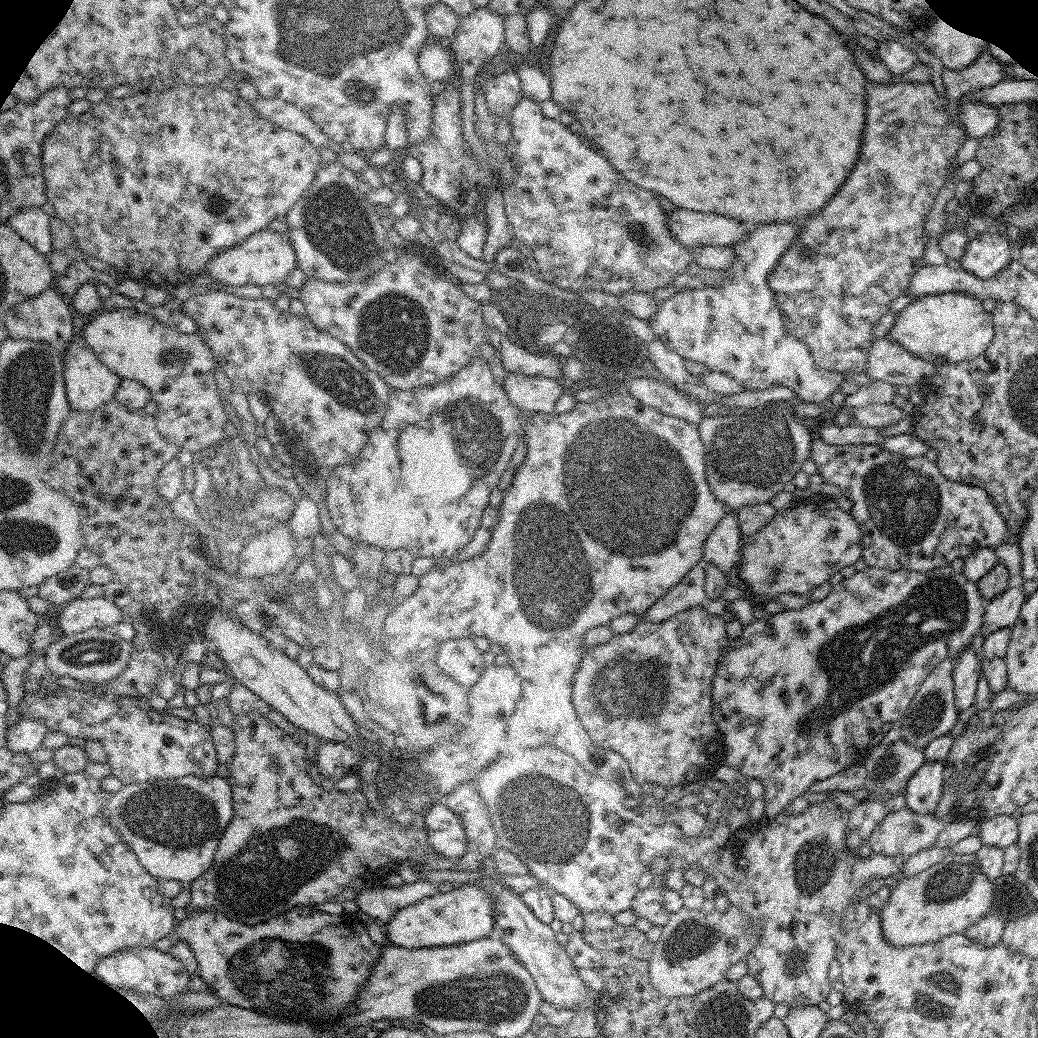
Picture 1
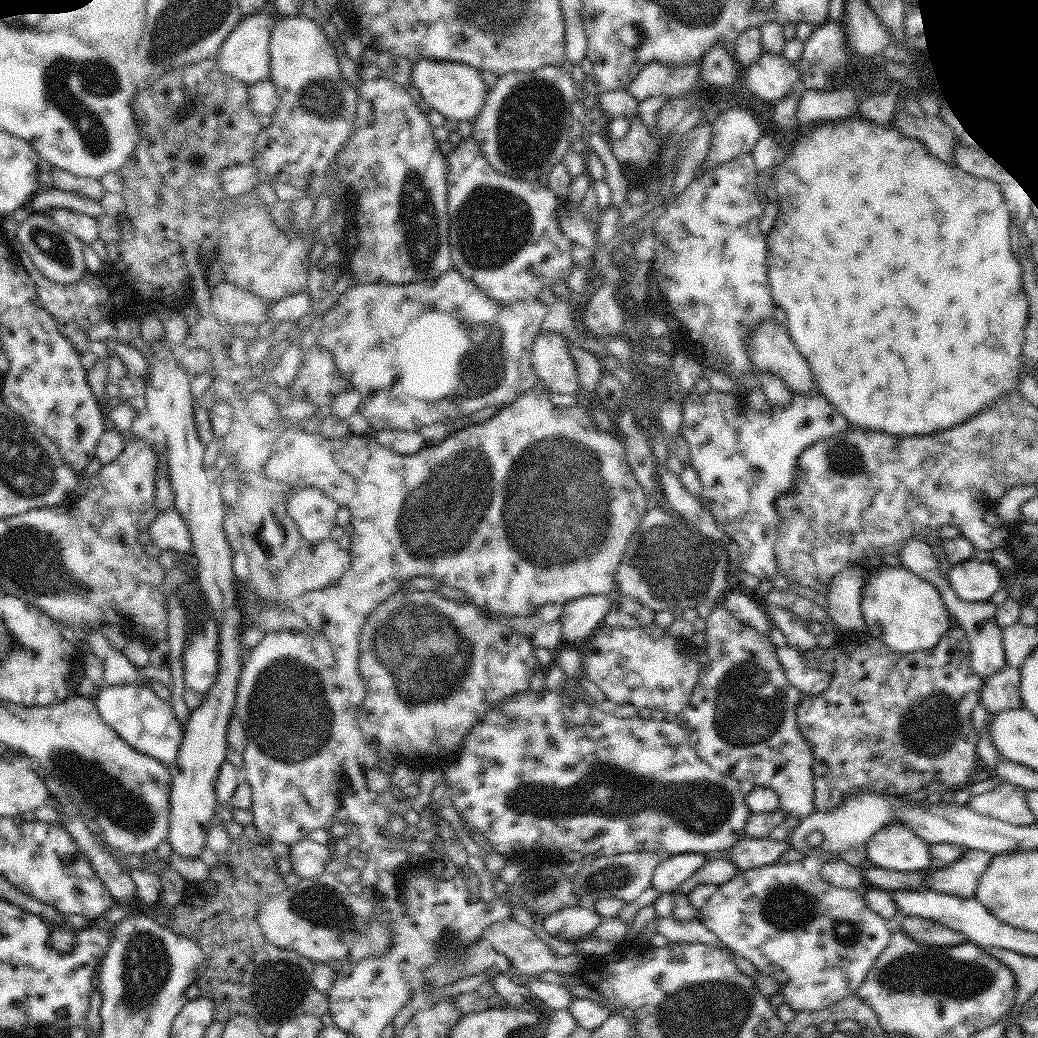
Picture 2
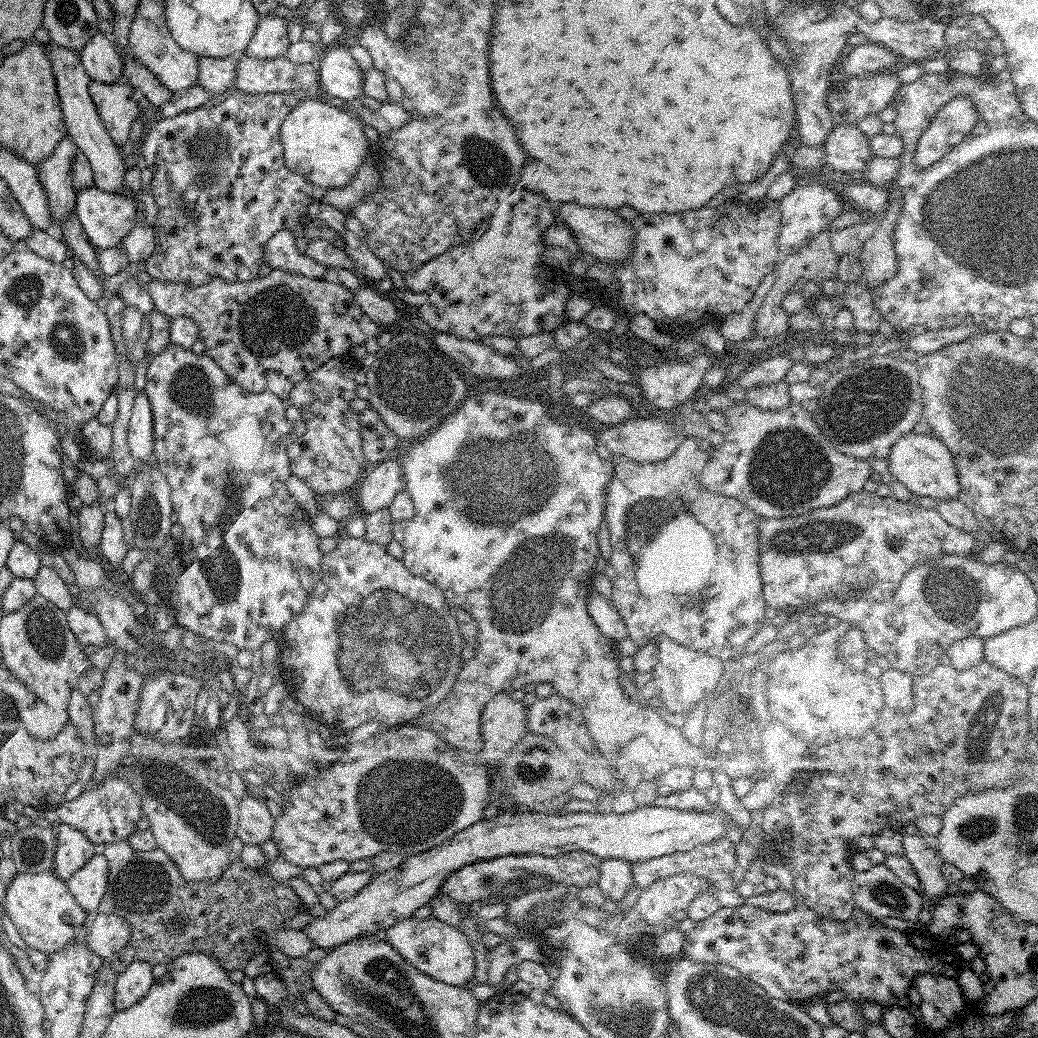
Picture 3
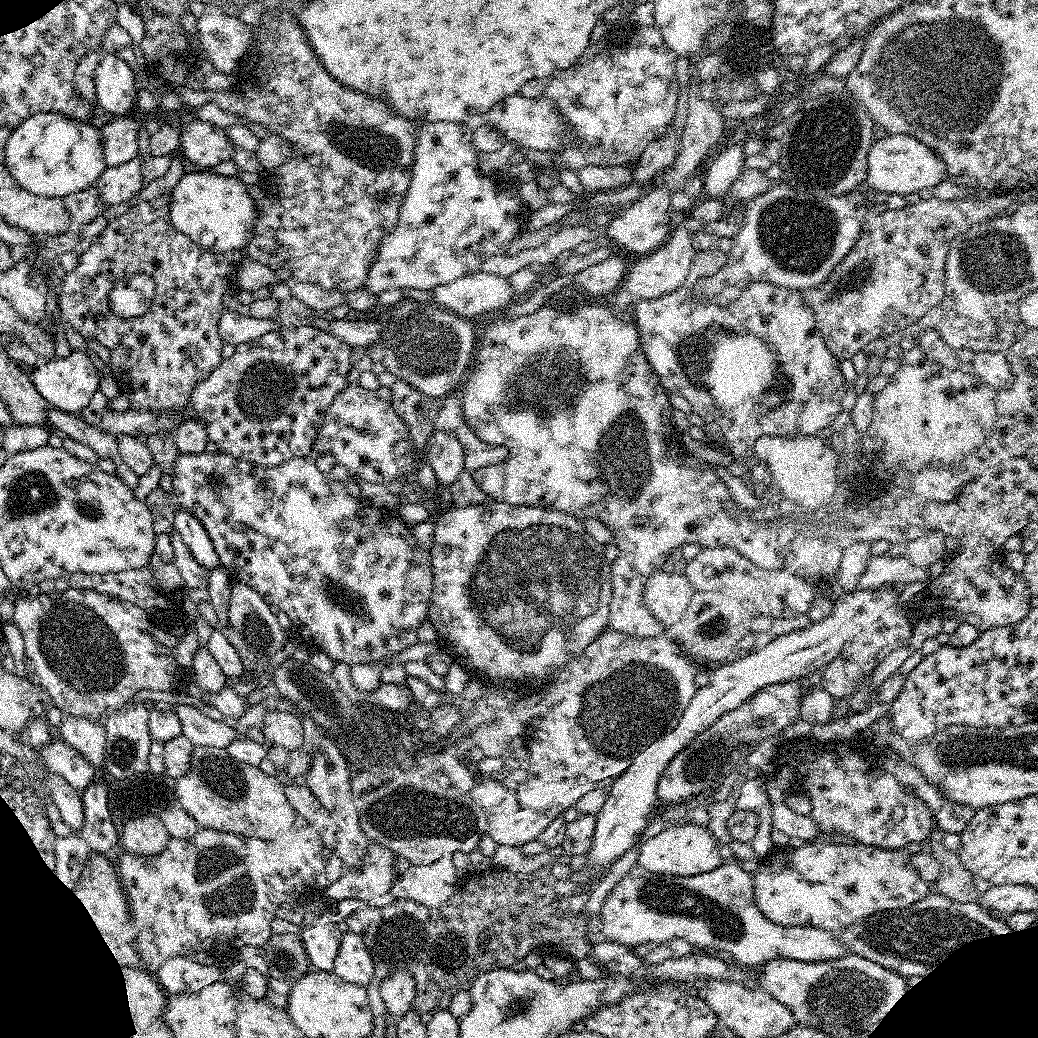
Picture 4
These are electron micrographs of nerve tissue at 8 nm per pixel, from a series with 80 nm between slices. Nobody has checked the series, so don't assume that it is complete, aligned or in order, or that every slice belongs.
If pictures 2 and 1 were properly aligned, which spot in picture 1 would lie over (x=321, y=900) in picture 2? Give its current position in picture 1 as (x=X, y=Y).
(x=692, y=930)

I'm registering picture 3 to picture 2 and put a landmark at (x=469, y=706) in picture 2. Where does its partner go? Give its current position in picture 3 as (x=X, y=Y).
(x=329, y=615)

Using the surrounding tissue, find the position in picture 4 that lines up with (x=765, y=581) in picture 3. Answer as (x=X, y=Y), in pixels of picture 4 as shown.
(x=827, y=342)

